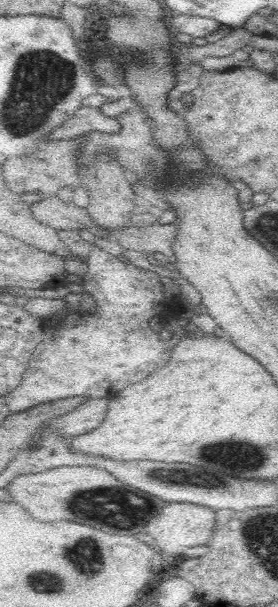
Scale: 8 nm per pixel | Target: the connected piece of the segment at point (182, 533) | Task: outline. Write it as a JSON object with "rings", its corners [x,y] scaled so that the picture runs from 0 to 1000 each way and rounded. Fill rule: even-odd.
{"rings":[[[601,830],[529,860],[529,880],[565,890],[586,909],[651,913],[683,900],[741,898],[781,857],[777,843],[701,830]]]}

